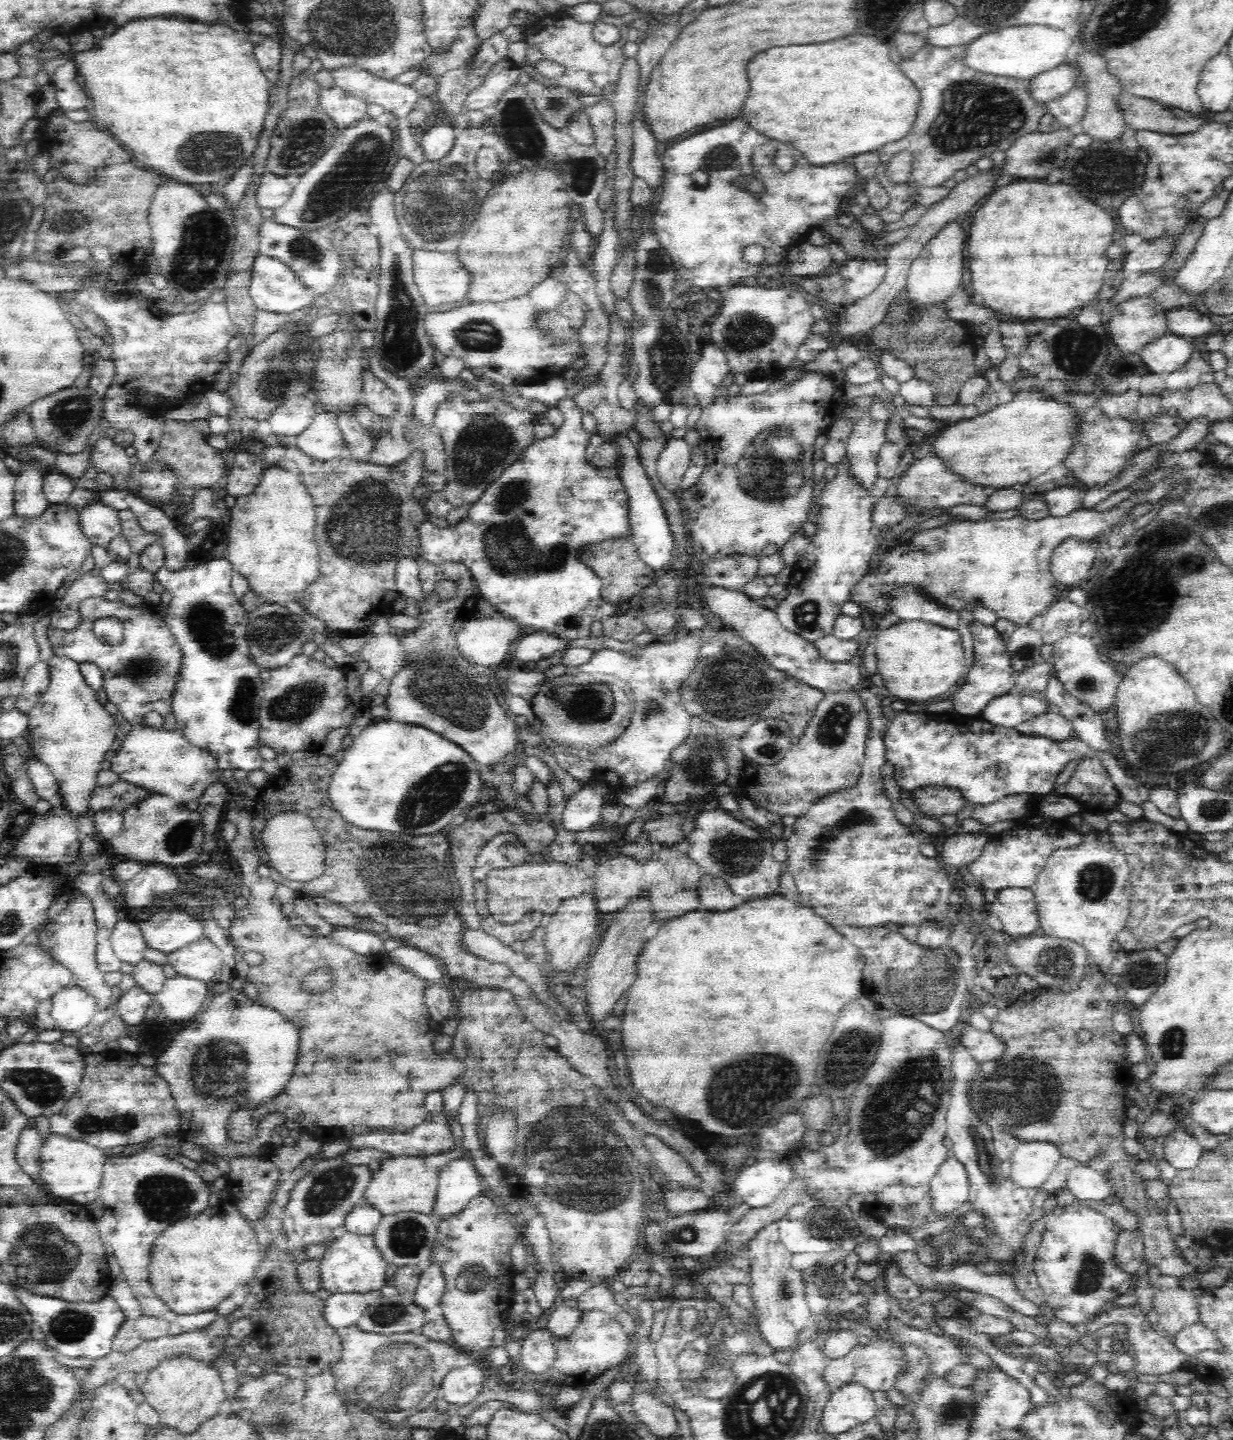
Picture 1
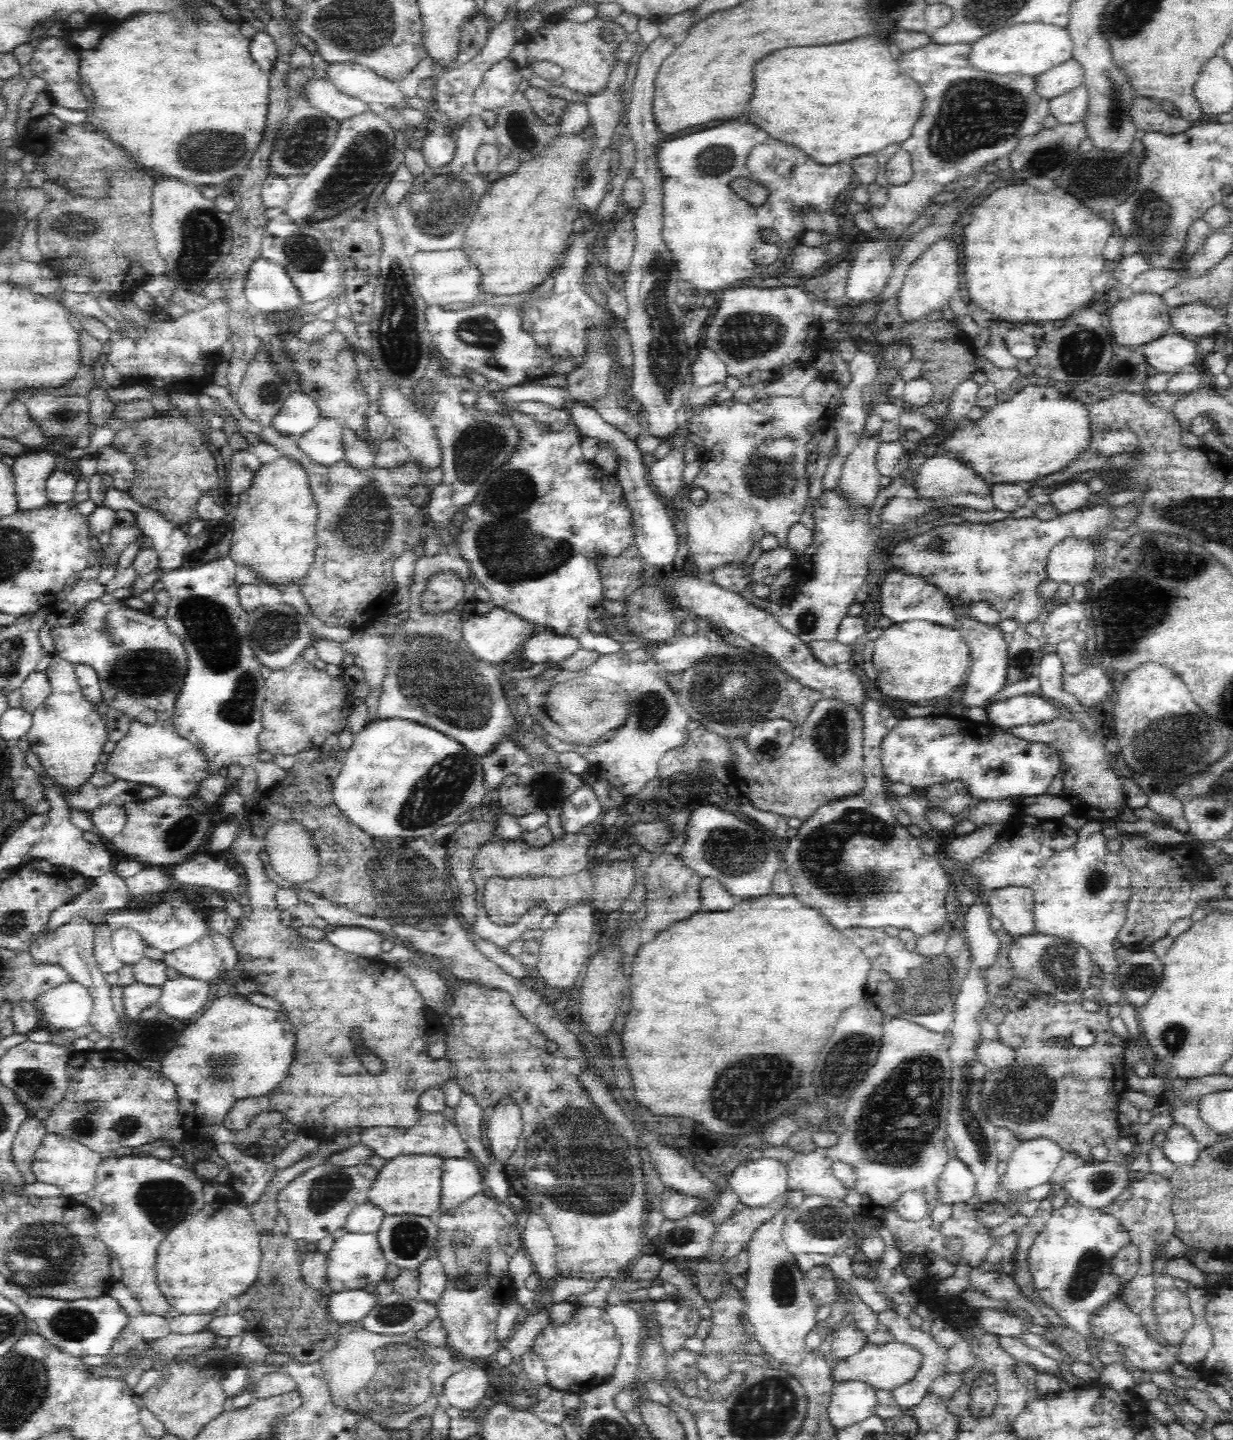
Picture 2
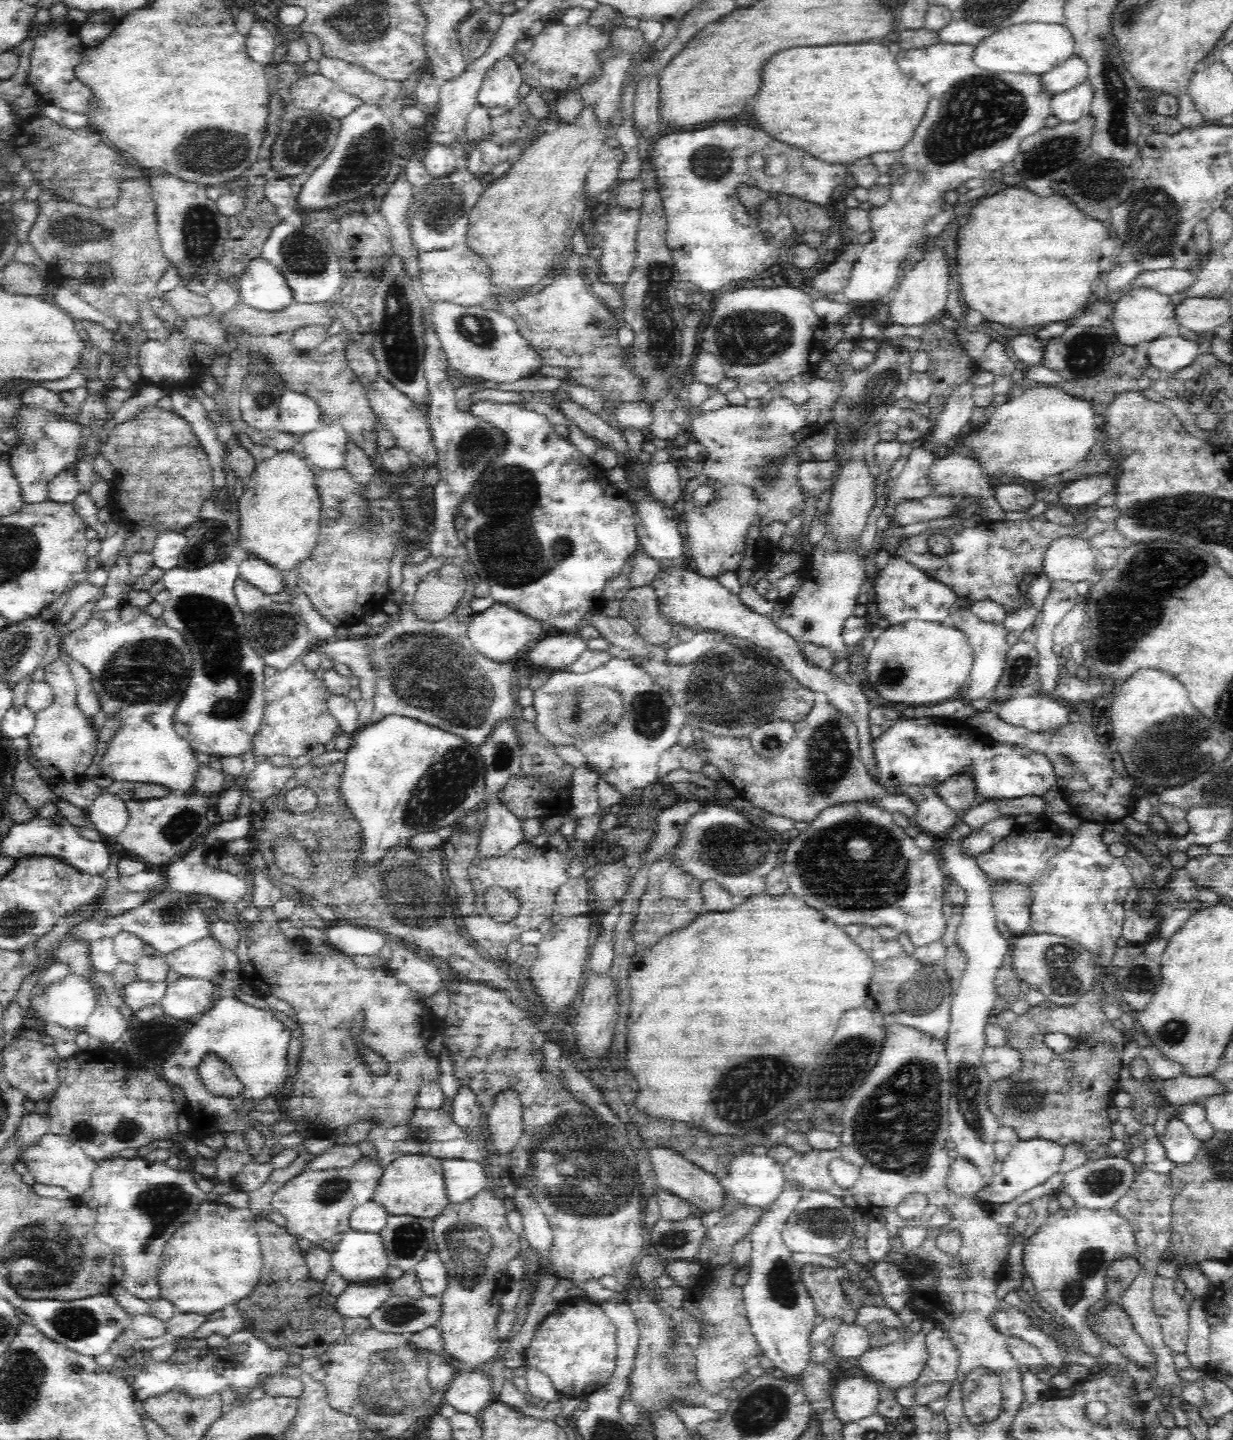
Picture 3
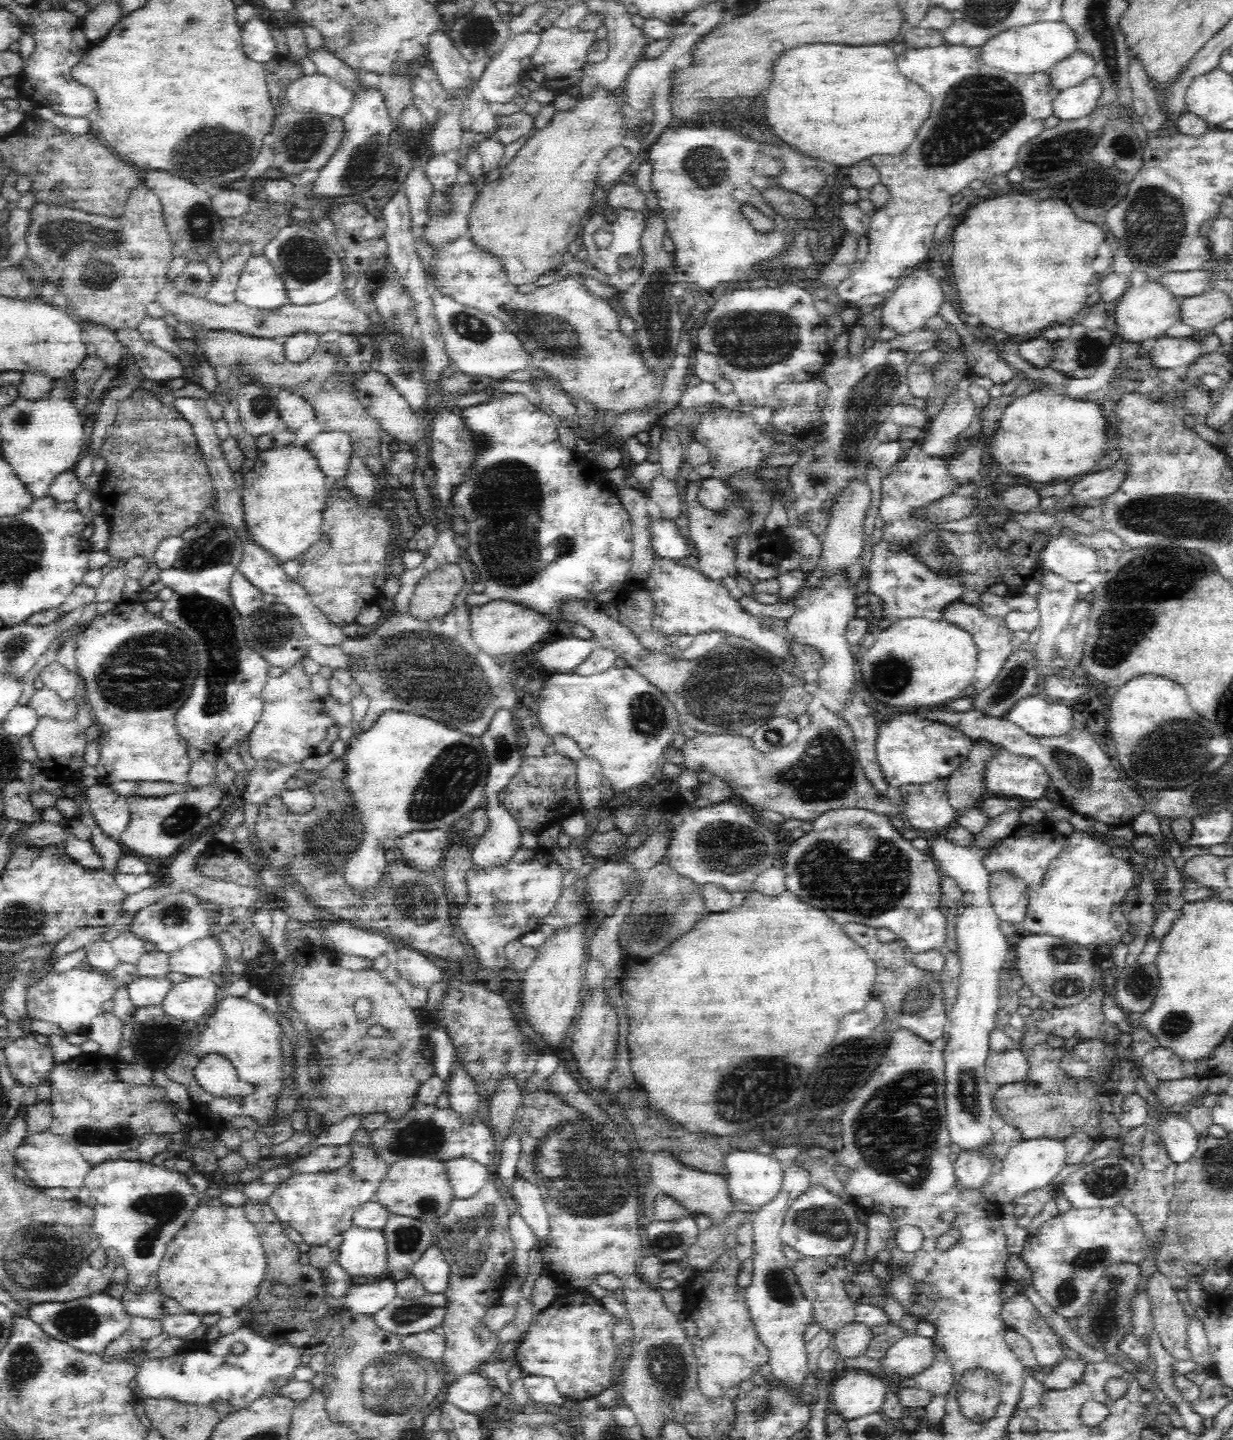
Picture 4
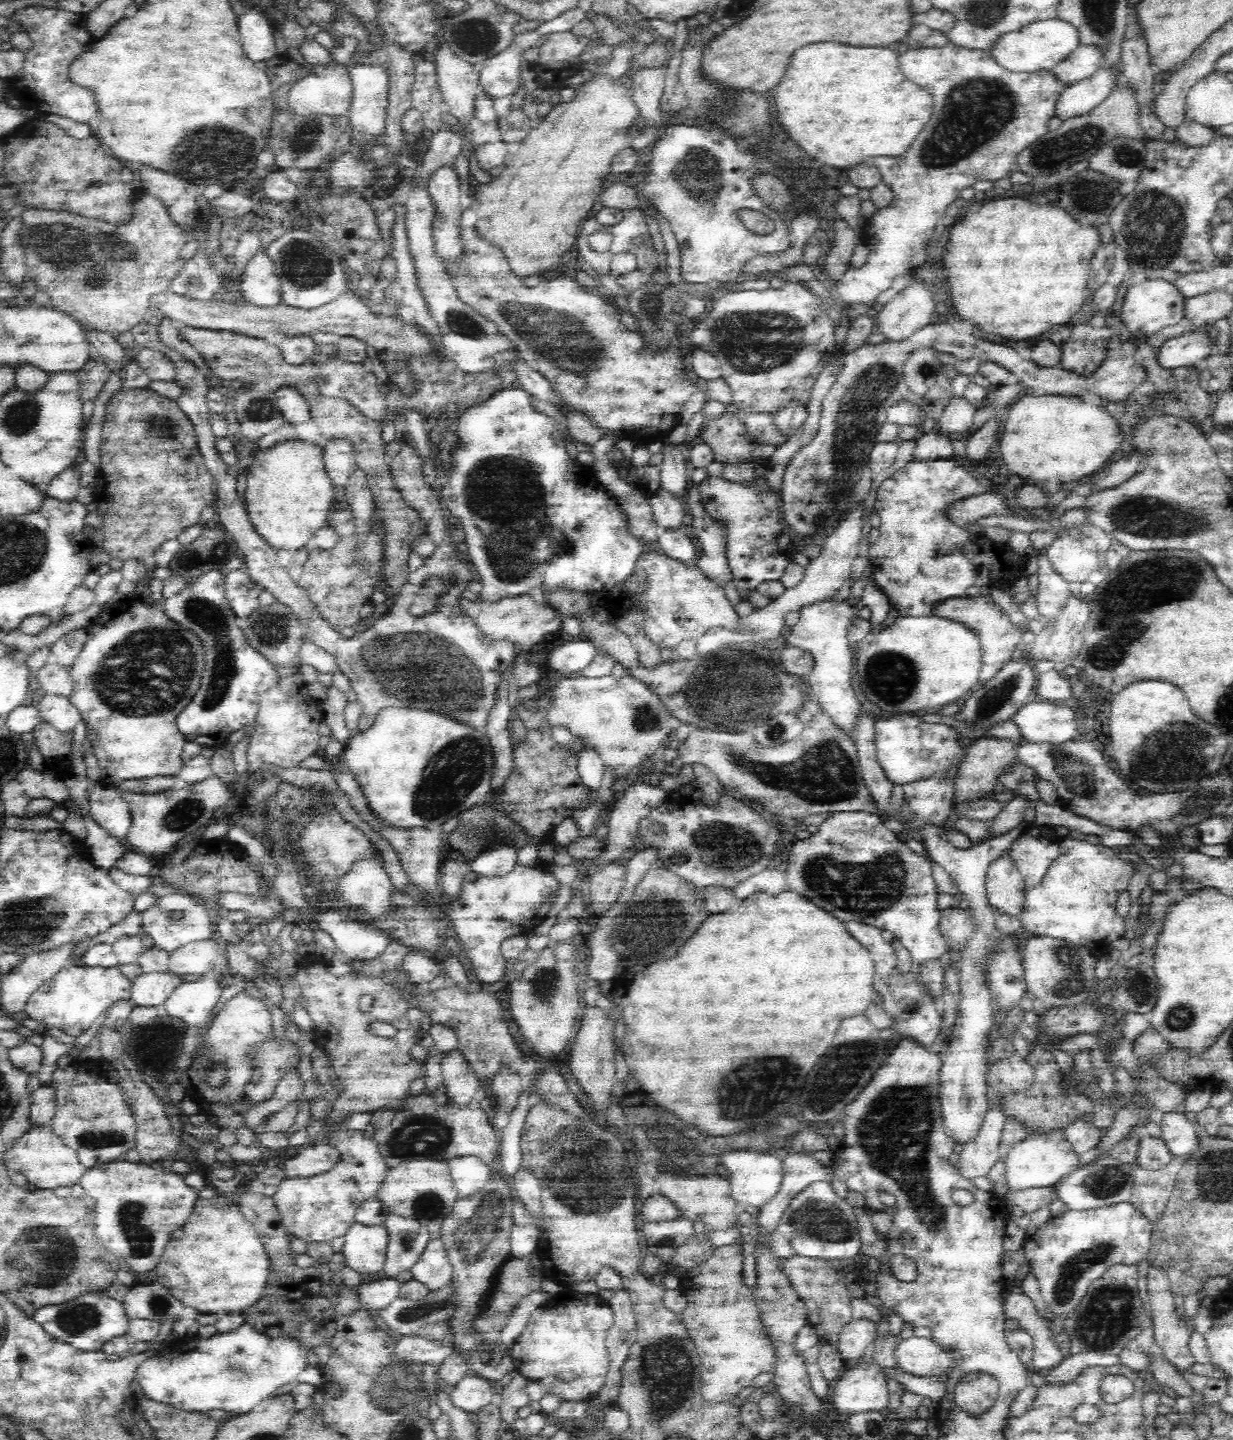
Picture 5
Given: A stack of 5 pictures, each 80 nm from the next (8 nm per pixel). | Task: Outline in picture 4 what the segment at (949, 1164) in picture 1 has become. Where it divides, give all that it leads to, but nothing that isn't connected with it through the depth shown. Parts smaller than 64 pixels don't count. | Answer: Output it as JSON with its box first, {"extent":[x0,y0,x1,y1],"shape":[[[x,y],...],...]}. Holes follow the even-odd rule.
{"extent":[953,1146,996,1191],"shape":[[[990,1146],[990,1150],[986,1154],[983,1154],[983,1152],[961,1152],[953,1162],[955,1182],[957,1182],[957,1185],[963,1191],[980,1190],[982,1184],[990,1178],[992,1174],[991,1168],[994,1162],[996,1162],[996,1158],[992,1146]]]}

